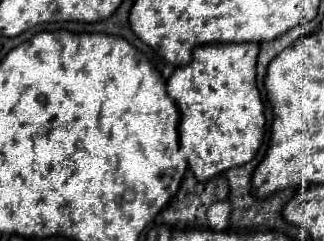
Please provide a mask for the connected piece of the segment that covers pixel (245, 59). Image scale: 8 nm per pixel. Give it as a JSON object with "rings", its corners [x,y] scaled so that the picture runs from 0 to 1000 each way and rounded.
{"rings":[[[769,174],[614,191],[596,207],[596,249],[546,282],[515,340],[515,390],[559,465],[552,598],[614,755],[762,680],[806,606],[818,440],[793,365],[793,224],[799,183]]]}

